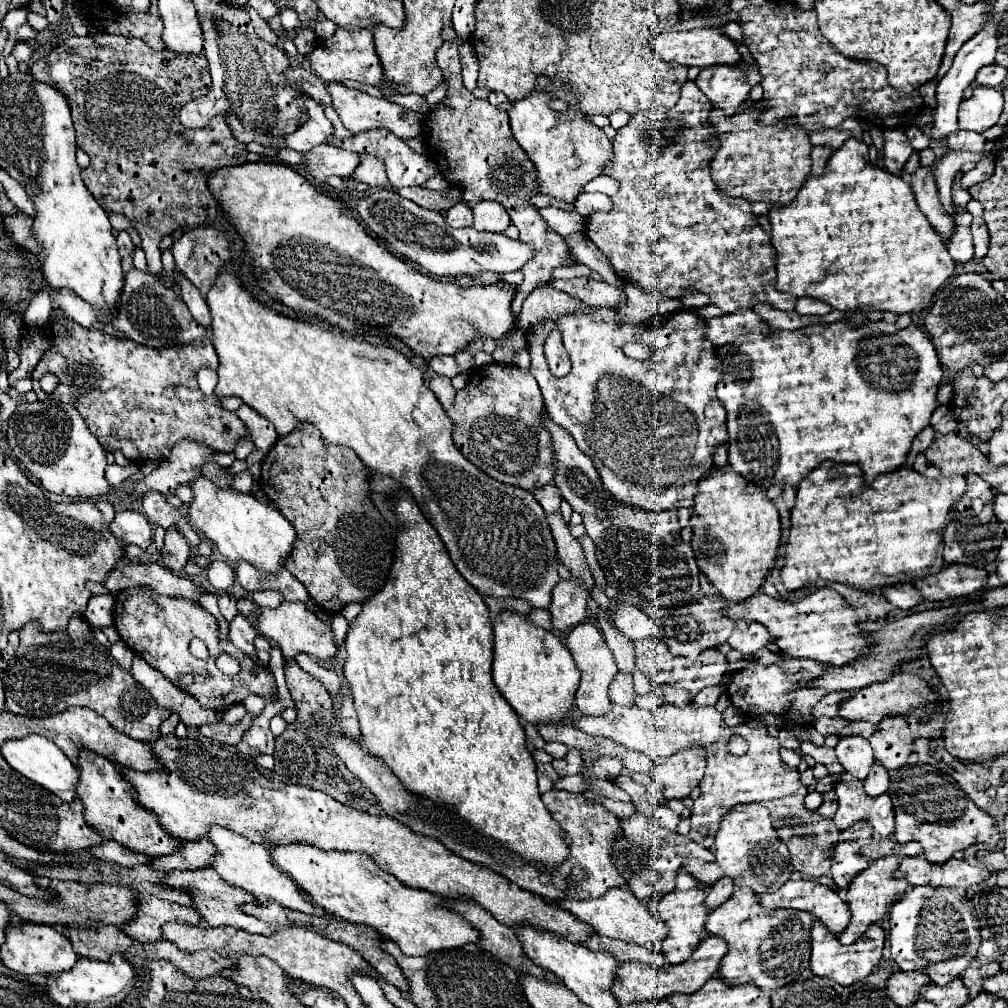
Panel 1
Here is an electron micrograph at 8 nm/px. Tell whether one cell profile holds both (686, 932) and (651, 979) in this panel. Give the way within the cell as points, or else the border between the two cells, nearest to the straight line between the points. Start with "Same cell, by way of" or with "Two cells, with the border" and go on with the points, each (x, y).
Two cells, with the border (666, 965), (679, 965), (690, 960), (693, 952), (699, 947), (701, 940), (706, 935)

